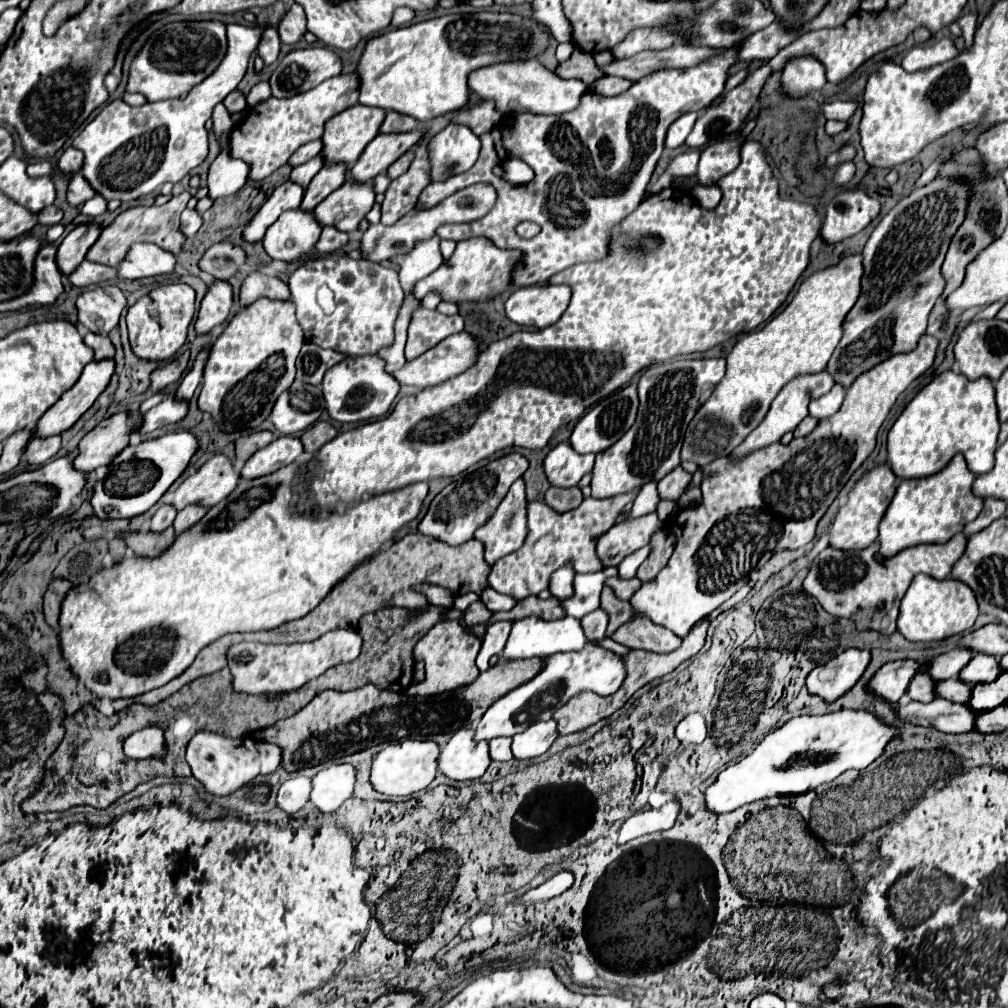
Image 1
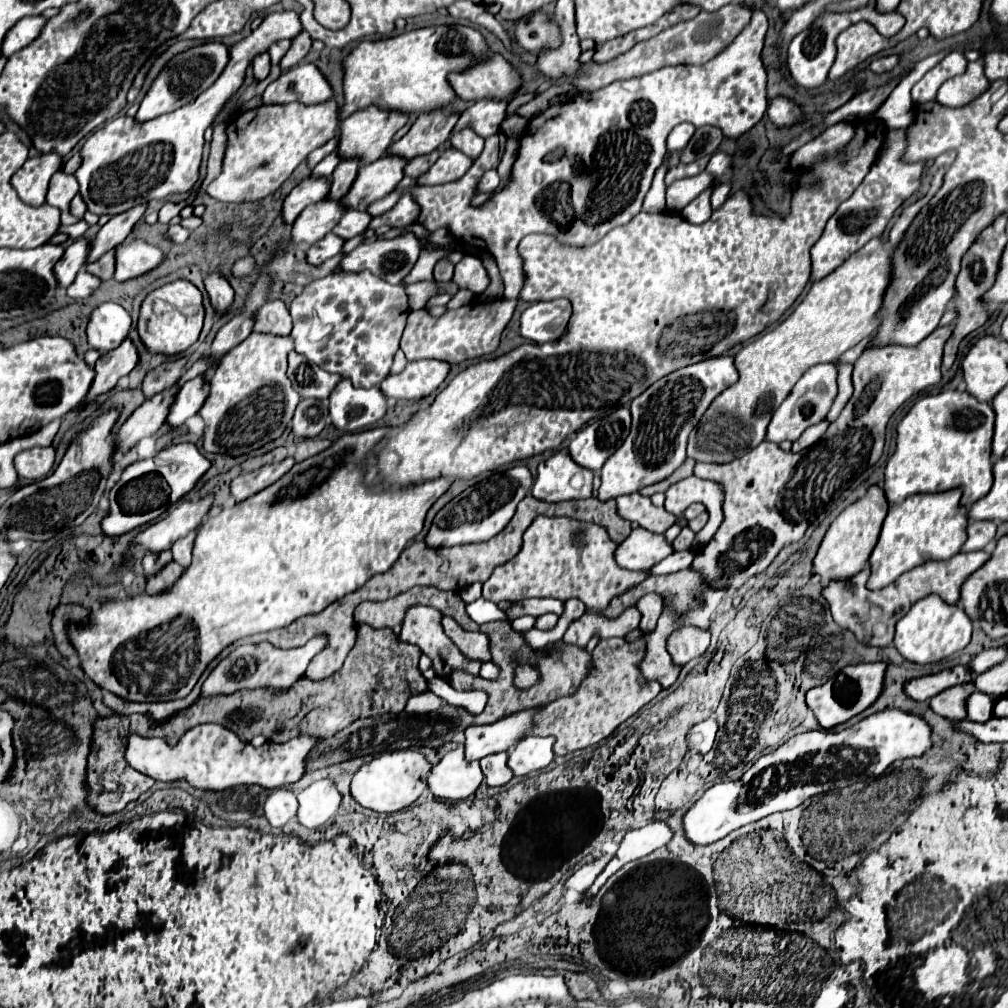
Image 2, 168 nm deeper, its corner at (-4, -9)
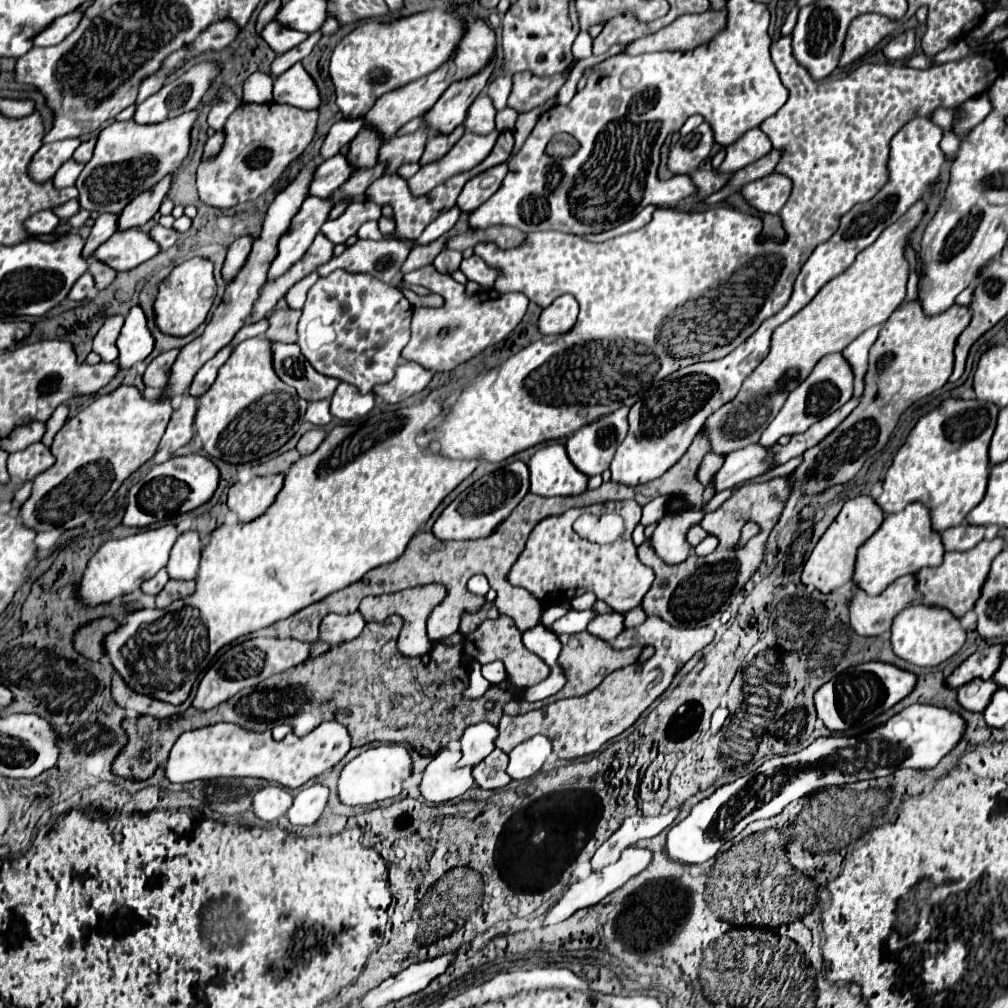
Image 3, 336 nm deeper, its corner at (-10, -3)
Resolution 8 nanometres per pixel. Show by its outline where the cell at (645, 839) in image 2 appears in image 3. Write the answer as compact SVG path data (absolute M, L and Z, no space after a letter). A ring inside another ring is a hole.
M636 847L624 849L622 855L620 855L620 859L618 859L616 863L606 865L606 867L602 867L600 871L592 871L586 879L572 883L572 885L566 889L566 893L558 899L558 903L546 913L542 925L556 925L556 923L568 919L570 915L574 915L578 909L586 909L586 907L592 907L592 905L600 903L606 895L614 893L614 891L620 889L628 879L632 879L634 875L638 875L638 873L650 863L650 859L652 859L652 853L650 853L648 849L636 849Z

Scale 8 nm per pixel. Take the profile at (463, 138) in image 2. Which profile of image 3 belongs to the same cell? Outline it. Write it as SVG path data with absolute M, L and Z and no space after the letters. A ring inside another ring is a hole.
M480 93L476 97L476 101L470 105L464 127L466 127L466 131L478 133L478 135L488 135L490 131L494 131L494 117L496 117L496 109L494 109L492 99L486 93Z

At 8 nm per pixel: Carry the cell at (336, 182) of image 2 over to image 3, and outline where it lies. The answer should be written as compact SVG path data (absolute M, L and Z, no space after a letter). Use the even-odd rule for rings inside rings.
M362 127L362 131L356 135L356 139L350 143L348 151L348 161L360 169L360 167L372 167L378 163L378 149L384 143L376 131L370 127Z

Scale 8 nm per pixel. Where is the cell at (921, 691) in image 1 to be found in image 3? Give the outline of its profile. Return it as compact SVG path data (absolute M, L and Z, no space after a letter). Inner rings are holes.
M974 679L972 683L966 683L964 687L958 689L960 705L968 711L984 711L984 707L988 707L996 689L998 689L998 683L992 679L990 681Z

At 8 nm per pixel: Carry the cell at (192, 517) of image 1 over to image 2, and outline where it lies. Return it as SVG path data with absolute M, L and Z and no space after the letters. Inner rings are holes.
M190 531L186 537L178 539L178 541L172 545L174 561L178 561L182 567L190 565L190 559L192 559L192 547L194 547L194 539L196 539L196 531Z

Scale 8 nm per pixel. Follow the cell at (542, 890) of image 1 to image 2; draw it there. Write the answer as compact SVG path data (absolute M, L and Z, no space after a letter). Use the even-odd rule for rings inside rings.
M602 857L602 859L594 861L594 863L582 865L578 871L574 871L574 873L568 877L568 881L566 881L568 889L578 891L578 893L584 893L584 891L594 883L594 879L598 877L598 873L606 867L606 863L608 863L608 857Z

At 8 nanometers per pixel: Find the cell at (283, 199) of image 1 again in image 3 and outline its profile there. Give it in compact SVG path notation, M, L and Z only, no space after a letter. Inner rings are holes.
M342 153L334 155L330 159L324 159L316 169L316 175L314 175L314 181L310 187L310 195L326 199L344 181L348 181L352 171L354 171L354 167L348 163L346 155L342 155Z

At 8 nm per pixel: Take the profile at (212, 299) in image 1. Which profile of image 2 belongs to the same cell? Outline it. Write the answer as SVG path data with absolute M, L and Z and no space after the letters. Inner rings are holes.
M210 273L204 277L204 285L210 295L210 303L216 311L216 317L222 317L234 303L234 291L230 283L220 273Z

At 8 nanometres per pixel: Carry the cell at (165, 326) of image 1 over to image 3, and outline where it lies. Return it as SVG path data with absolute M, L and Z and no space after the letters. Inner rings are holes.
M192 257L172 269L172 273L160 283L160 291L154 303L156 313L156 327L174 337L184 337L192 333L200 323L204 323L212 299L216 293L216 281L214 281L214 263L206 257ZM192 283L212 283L212 285L192 285Z

